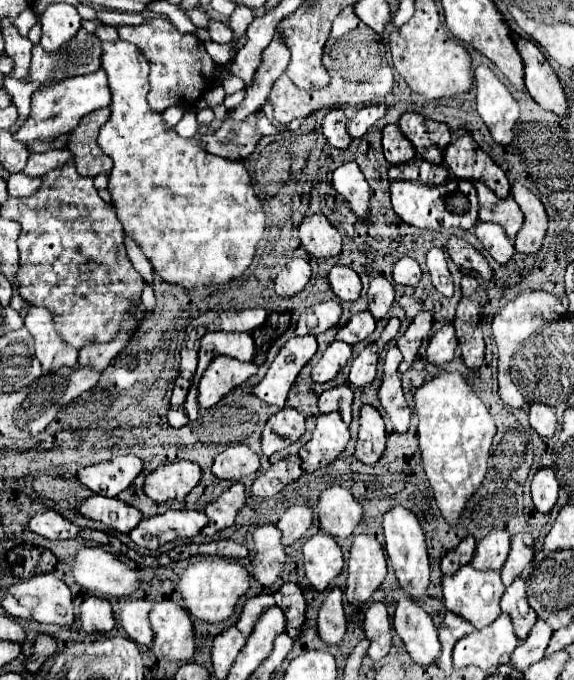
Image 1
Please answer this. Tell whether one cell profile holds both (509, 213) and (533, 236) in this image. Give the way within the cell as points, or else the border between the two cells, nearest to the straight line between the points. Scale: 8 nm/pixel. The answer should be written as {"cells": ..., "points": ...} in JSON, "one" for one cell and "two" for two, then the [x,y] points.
{"cells":"two","points":[[511,195],[525,217],[523,227],[519,230],[518,236],[514,241]]}

